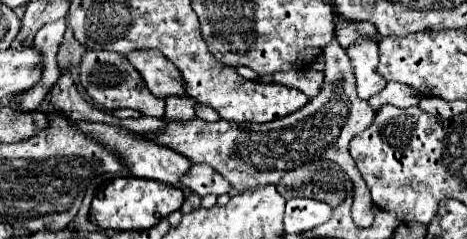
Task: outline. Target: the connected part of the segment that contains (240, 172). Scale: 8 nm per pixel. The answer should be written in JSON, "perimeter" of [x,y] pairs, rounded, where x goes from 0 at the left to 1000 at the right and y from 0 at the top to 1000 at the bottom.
{"perimeter":[[[713,163],[696,205],[696,331],[687,389],[640,464],[580,506],[580,515],[443,515],[435,498],[405,498],[405,506],[353,506],[353,531],[336,556],[310,565],[319,590],[332,590],[336,607],[362,615],[392,657],[409,665],[409,682],[443,682],[460,715],[469,715],[503,799],[520,799],[529,782],[550,782],[559,766],[597,766],[610,715],[623,715],[657,674],[675,665],[709,665],[726,682],[743,732],[752,741],[760,774],[760,833],[790,833],[786,774],[777,766],[773,732],[764,724],[760,674],[747,649],[747,590],[782,548],[799,498],[803,456],[790,439],[790,423],[769,414],[760,381],[760,305],[756,272],[743,238],[743,213]]]}

